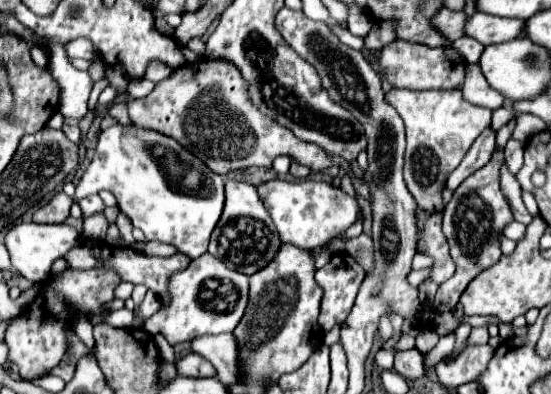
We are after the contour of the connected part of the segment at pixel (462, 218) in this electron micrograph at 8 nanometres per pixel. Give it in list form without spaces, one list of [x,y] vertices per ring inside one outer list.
[[[495,149],[491,161],[483,169],[477,169],[455,189],[449,201],[449,209],[445,207],[443,211],[443,233],[449,241],[451,259],[455,261],[457,269],[455,275],[449,281],[445,281],[437,291],[437,297],[433,301],[433,307],[437,311],[453,309],[463,289],[473,281],[473,277],[477,277],[483,269],[489,269],[501,259],[499,237],[503,235],[505,225],[515,221],[511,205],[501,191],[501,173],[499,173],[501,165],[503,165],[503,149]]]

